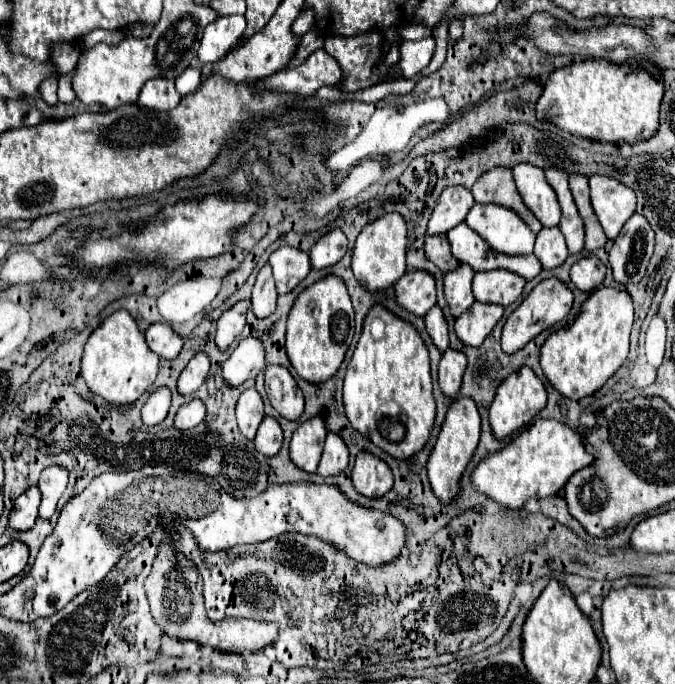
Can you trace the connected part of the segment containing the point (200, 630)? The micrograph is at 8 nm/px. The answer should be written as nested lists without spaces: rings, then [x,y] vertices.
[[[167,530],[167,540],[159,542],[153,570],[145,580],[145,592],[149,598],[151,614],[167,636],[175,636],[177,640],[193,640],[197,644],[209,644],[213,648],[255,648],[255,650],[265,648],[267,644],[271,644],[277,638],[279,626],[275,626],[273,622],[257,622],[257,620],[247,620],[247,618],[229,618],[229,620],[221,620],[221,622],[211,622],[203,608],[203,584],[199,580],[199,572],[197,572],[195,564],[183,552],[179,552],[175,548],[175,544],[181,544],[181,536],[173,530]]]

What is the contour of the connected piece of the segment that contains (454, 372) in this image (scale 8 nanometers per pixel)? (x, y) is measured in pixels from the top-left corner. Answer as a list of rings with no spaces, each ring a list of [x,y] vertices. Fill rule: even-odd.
[[[447,348],[439,362],[439,386],[441,392],[449,398],[455,398],[461,388],[461,380],[467,368],[467,356],[459,350]]]

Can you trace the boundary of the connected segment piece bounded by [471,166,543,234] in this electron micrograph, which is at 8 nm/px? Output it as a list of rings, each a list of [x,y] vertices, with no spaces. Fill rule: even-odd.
[[[493,168],[489,172],[485,172],[471,188],[475,202],[491,202],[491,204],[499,204],[499,206],[507,206],[511,210],[515,210],[523,222],[537,234],[543,226],[539,224],[539,220],[535,220],[533,212],[523,204],[523,200],[519,200],[519,190],[515,188],[515,180],[511,176],[511,168]]]

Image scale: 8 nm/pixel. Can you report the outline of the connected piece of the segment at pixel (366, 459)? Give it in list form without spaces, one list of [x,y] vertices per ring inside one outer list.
[[[363,450],[355,458],[353,486],[367,498],[381,498],[393,488],[393,472],[381,458]]]

